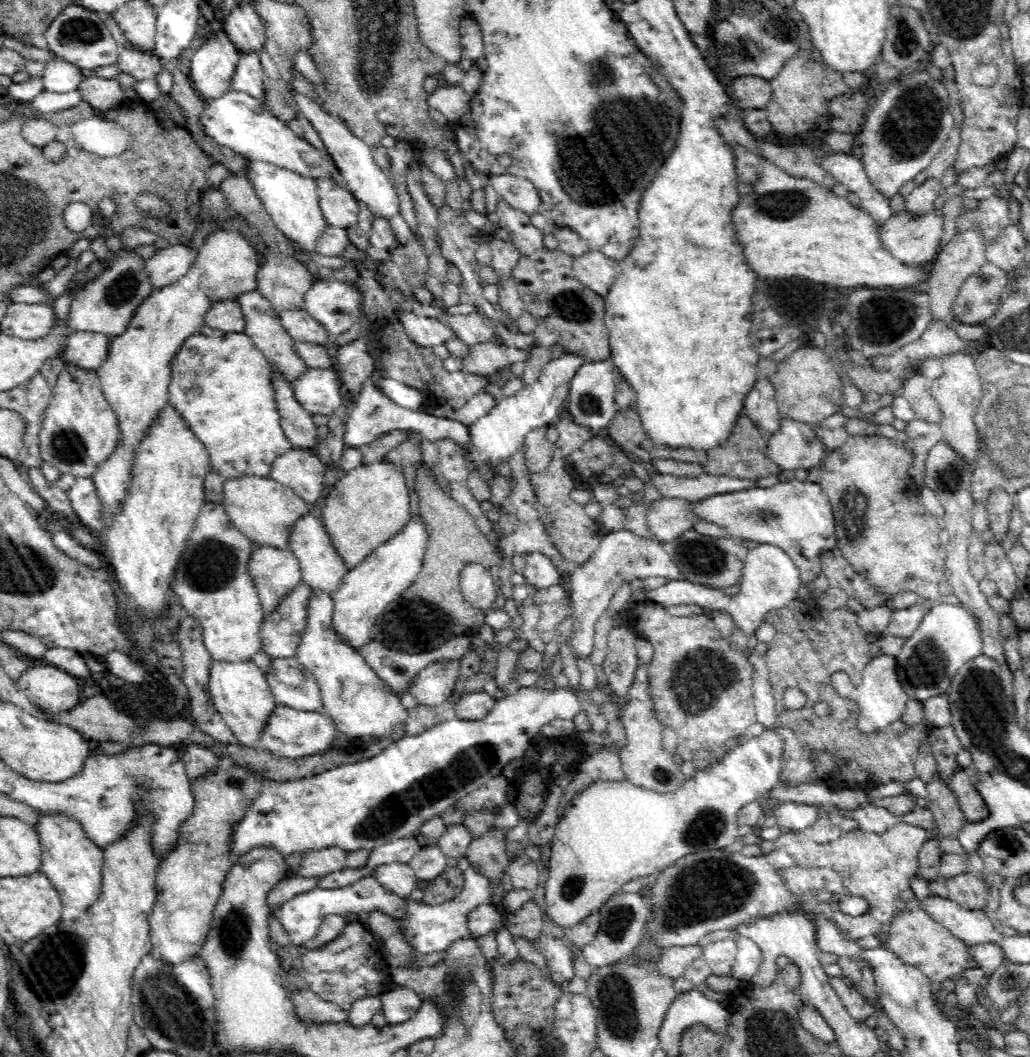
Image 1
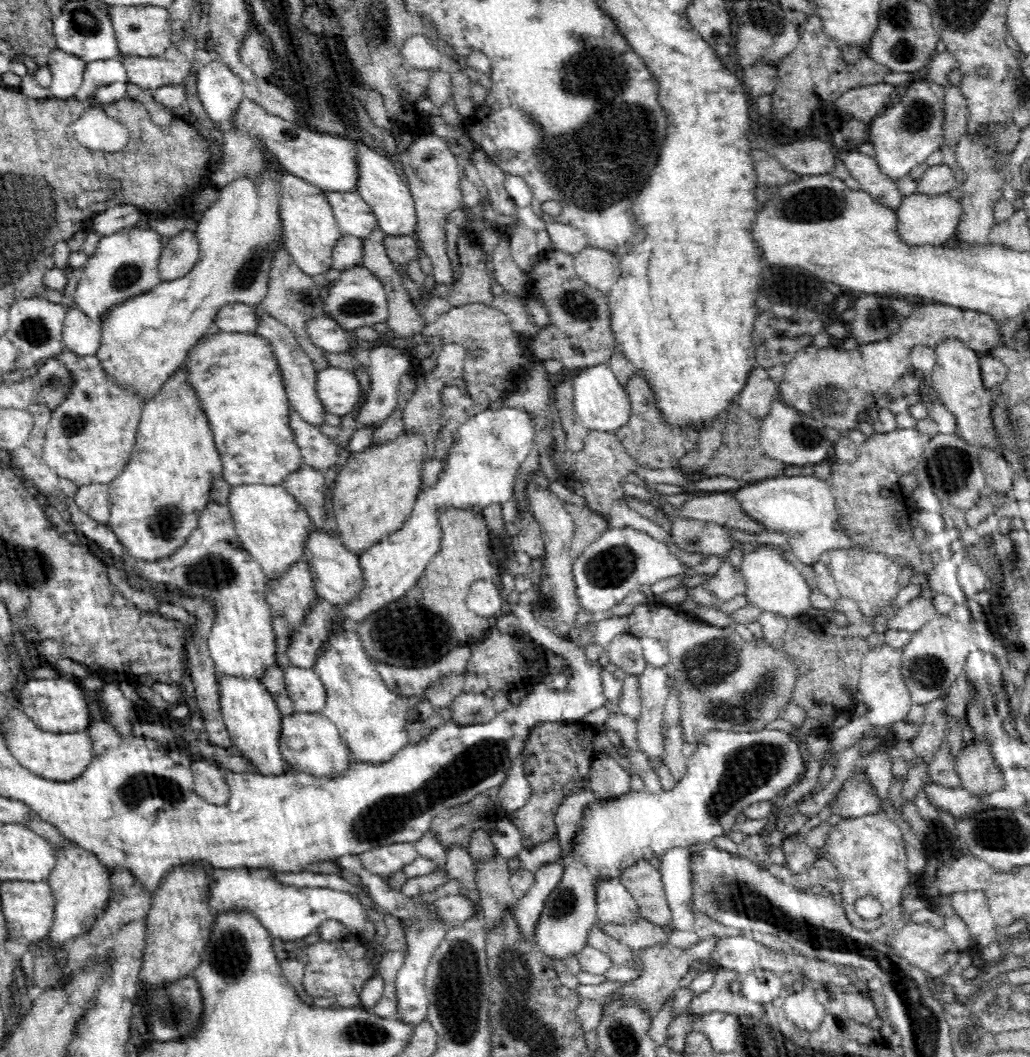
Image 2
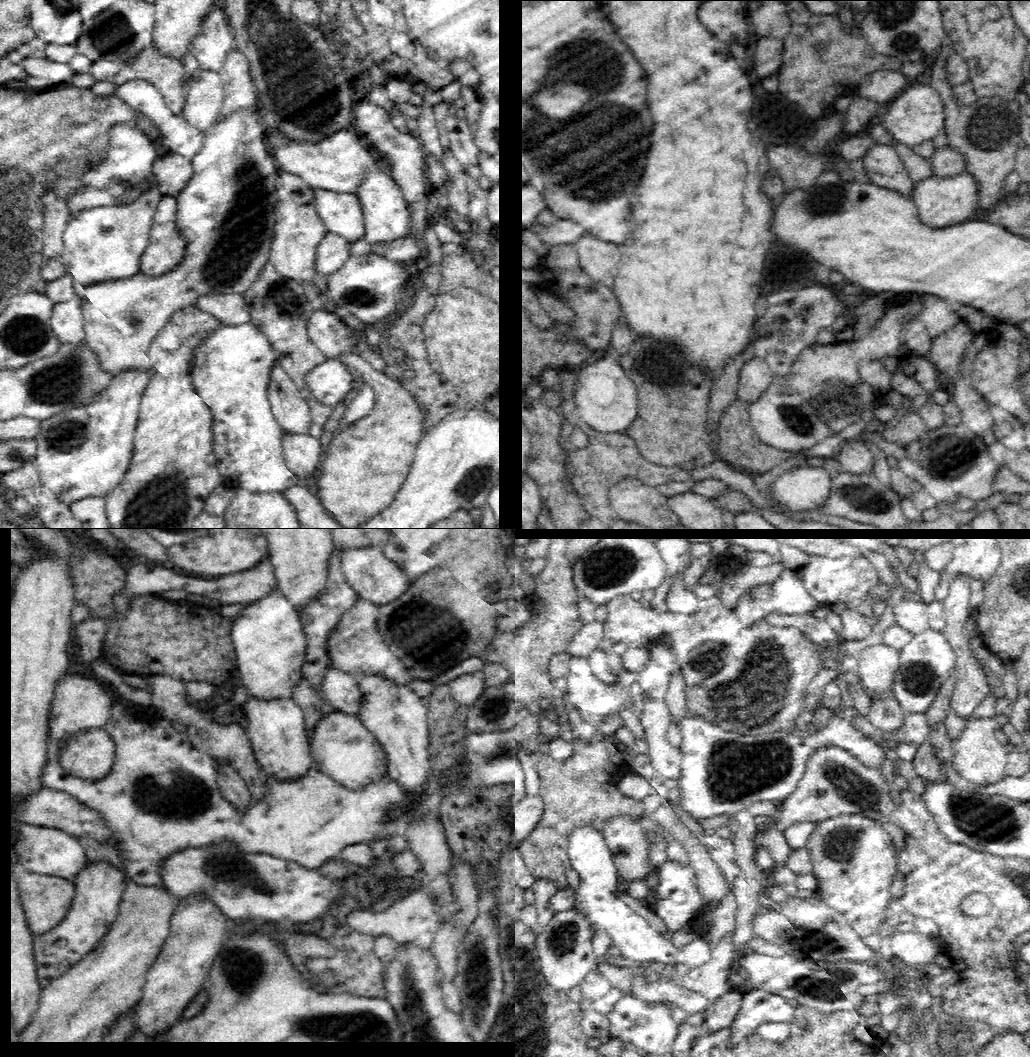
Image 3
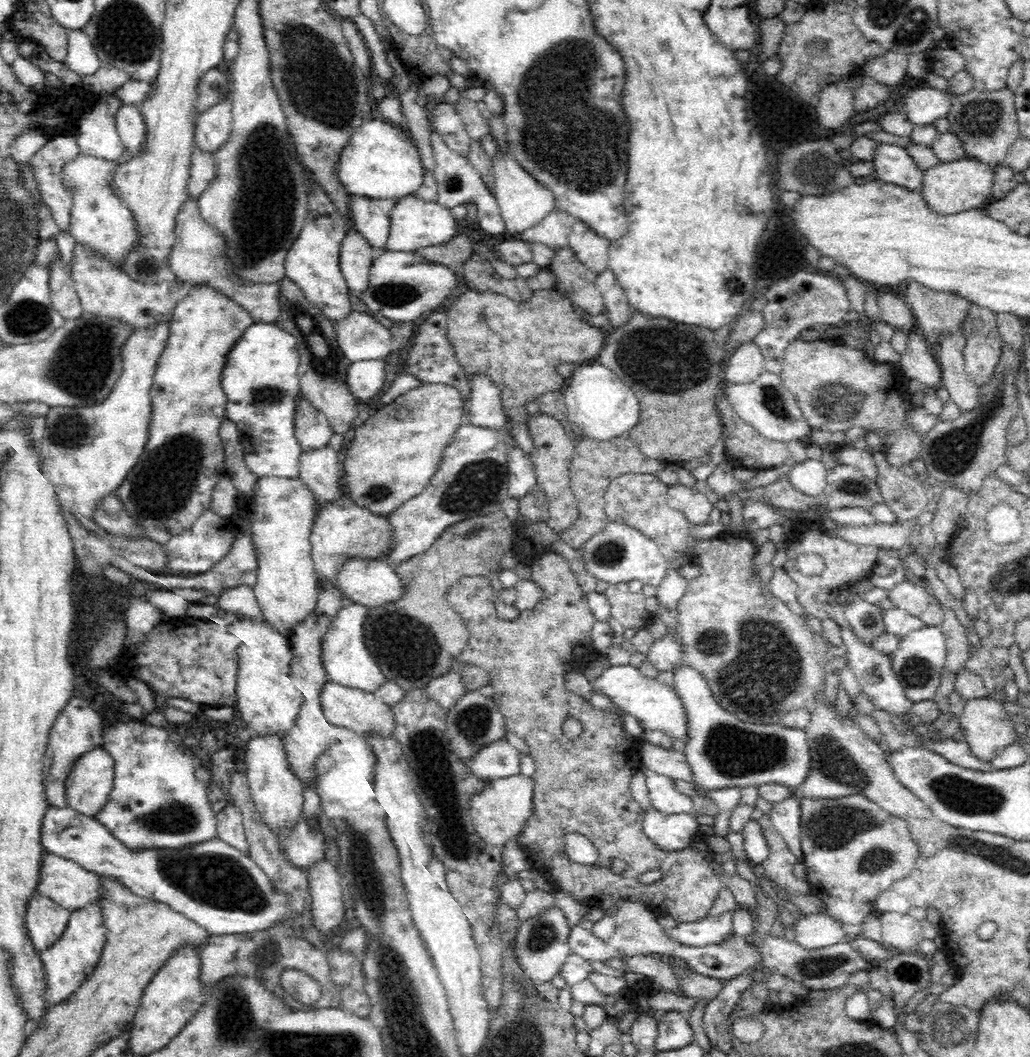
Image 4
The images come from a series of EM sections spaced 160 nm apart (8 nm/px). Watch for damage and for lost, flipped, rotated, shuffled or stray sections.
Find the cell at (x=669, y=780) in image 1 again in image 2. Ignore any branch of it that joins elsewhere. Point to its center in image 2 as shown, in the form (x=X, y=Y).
(x=653, y=684)

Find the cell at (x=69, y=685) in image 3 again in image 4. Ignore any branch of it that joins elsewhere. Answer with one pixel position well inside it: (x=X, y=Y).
(x=78, y=728)

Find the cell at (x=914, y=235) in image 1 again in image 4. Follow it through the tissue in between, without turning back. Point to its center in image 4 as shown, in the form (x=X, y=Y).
(x=966, y=185)

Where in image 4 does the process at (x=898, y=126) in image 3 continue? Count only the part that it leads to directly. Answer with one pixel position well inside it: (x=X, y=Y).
(x=922, y=107)

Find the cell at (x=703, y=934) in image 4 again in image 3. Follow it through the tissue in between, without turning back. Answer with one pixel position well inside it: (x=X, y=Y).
(x=588, y=853)

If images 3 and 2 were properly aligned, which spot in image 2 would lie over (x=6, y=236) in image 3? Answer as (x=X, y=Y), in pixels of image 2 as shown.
(x=16, y=231)

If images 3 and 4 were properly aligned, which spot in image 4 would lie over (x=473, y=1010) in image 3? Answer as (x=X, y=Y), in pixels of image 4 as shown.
(x=464, y=1027)

